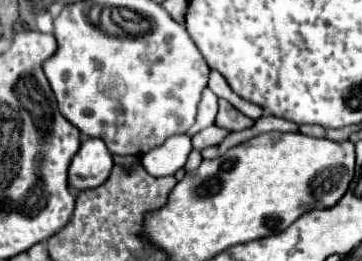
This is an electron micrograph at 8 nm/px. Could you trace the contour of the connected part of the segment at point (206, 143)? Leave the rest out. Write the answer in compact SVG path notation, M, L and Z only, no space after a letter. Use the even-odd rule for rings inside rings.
M212 125L212 127L196 133L196 135L192 137L192 145L194 145L194 149L202 151L204 147L210 147L210 145L214 145L214 143L222 143L224 137L228 137L228 131L222 129L222 127Z

